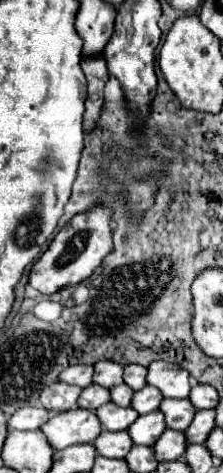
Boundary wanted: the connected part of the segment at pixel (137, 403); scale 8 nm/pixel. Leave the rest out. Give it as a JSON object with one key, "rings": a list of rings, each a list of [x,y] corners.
{"rings":[[[147,385],[147,387],[143,387],[141,391],[137,391],[137,393],[133,395],[131,407],[133,407],[139,415],[147,415],[147,413],[151,413],[151,411],[157,411],[159,405],[161,405],[161,401],[163,401],[161,391],[159,391],[157,387]]]}

